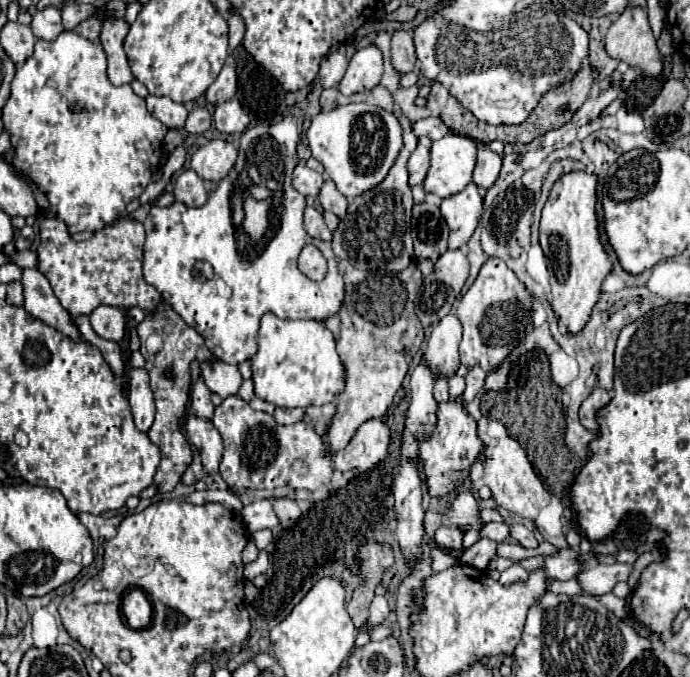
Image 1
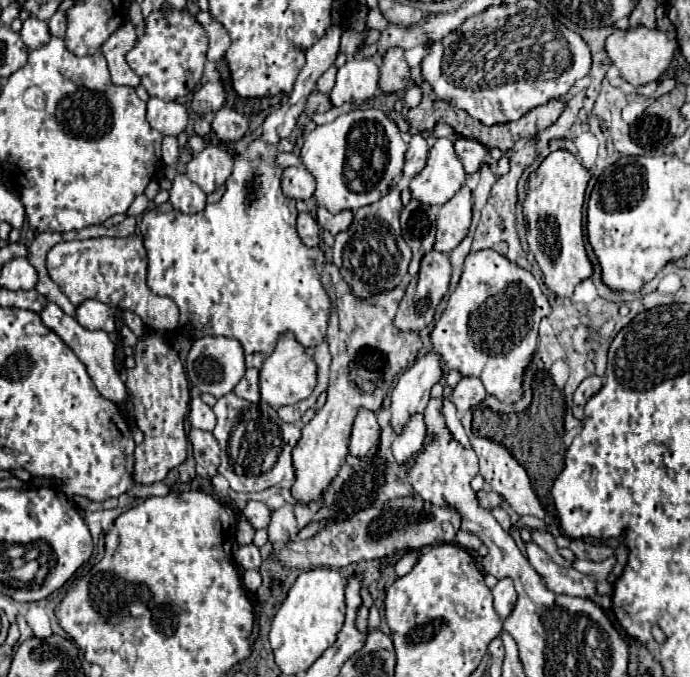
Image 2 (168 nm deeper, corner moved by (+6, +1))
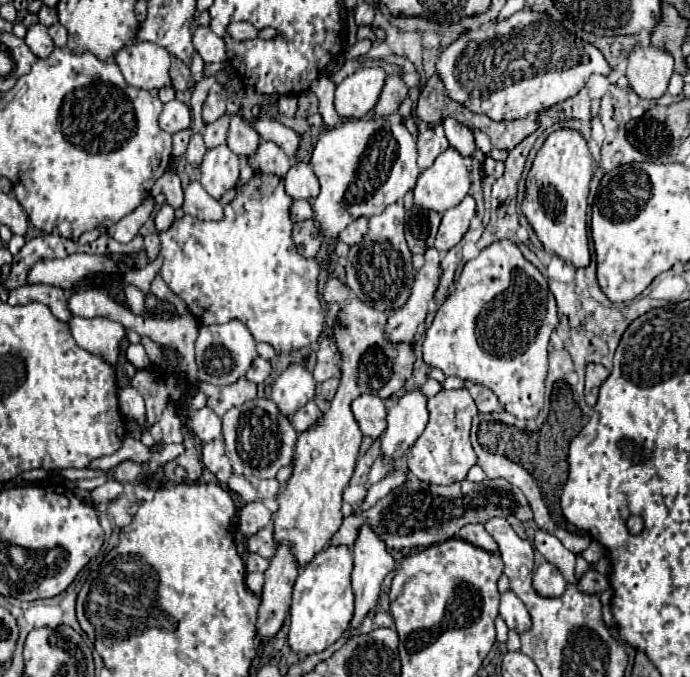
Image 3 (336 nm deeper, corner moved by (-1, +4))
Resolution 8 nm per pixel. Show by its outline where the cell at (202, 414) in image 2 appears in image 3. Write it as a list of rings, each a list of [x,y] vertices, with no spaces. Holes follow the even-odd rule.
[[[202,407],[190,415],[190,427],[202,443],[210,443],[210,441],[222,437],[220,423],[222,423],[220,417],[214,411],[210,411],[208,407]]]

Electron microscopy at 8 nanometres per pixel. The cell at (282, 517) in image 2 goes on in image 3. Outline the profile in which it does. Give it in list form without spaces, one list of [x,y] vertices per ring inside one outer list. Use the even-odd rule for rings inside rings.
[[[278,545],[276,555],[270,559],[270,567],[264,573],[266,583],[262,591],[262,603],[258,609],[256,633],[262,643],[268,643],[284,625],[290,609],[294,579],[298,577],[298,563],[288,545]]]

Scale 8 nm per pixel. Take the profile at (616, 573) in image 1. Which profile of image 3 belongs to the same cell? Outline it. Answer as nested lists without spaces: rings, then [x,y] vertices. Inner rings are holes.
[[[542,563],[534,573],[534,589],[542,597],[558,597],[564,593],[566,581],[552,563]]]

